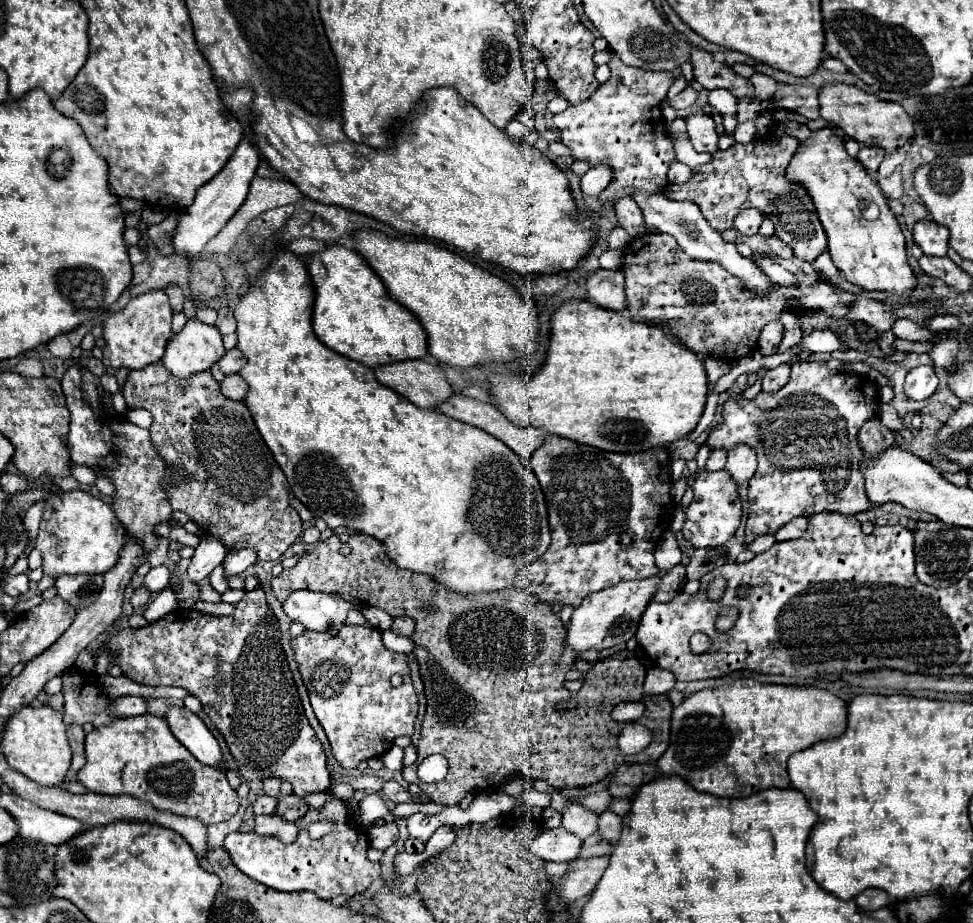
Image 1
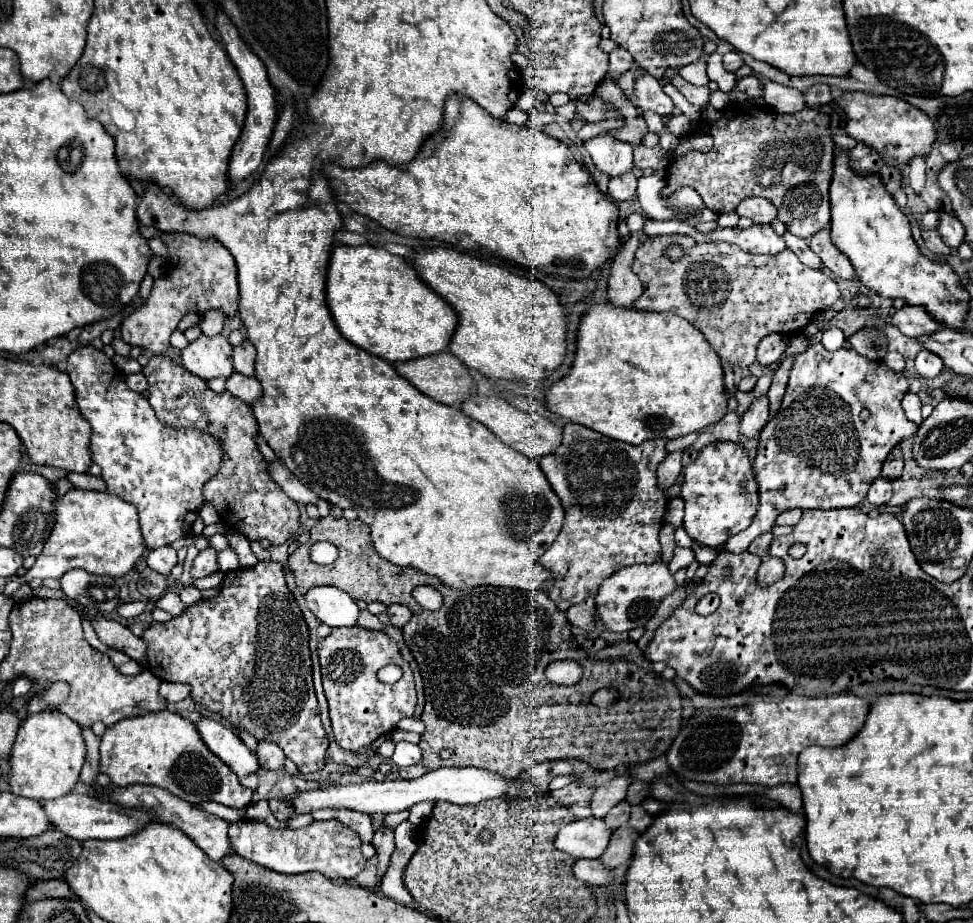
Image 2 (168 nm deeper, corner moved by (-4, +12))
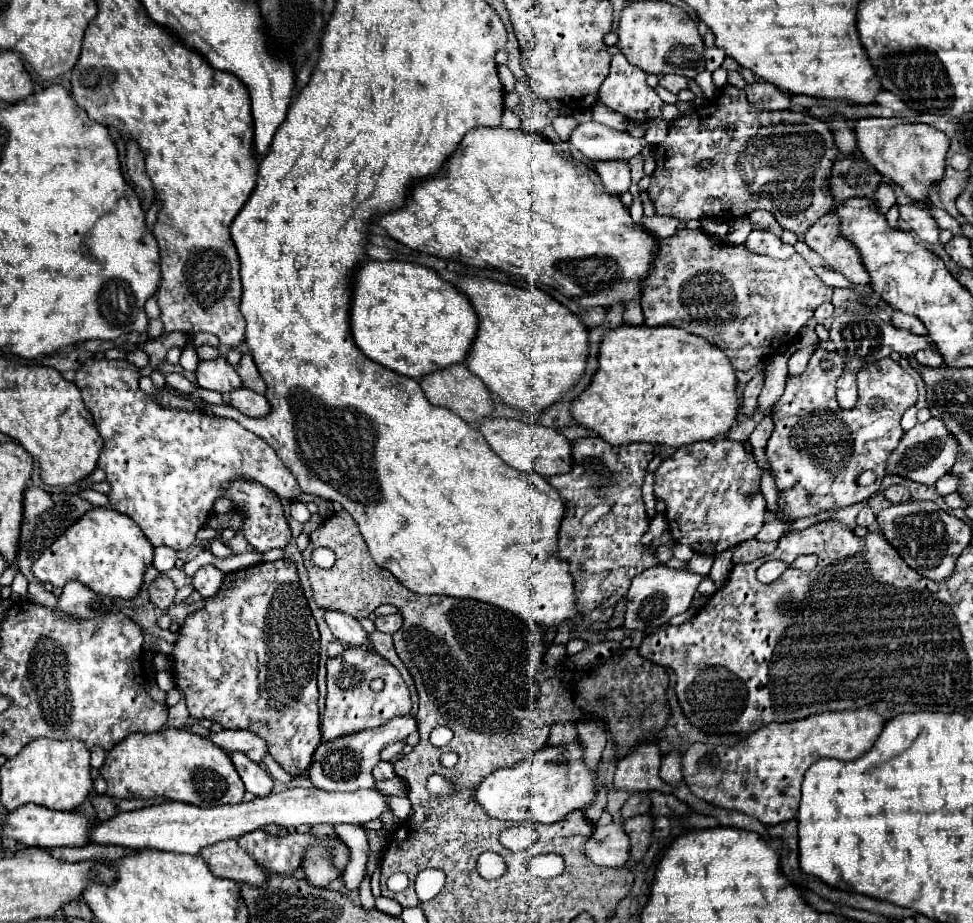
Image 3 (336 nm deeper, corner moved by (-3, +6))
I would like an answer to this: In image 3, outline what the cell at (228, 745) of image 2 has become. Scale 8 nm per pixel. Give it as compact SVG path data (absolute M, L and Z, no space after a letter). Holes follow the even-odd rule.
M230 754L230 758L232 758L248 792L252 792L258 798L272 794L274 780L266 774L266 770L262 770L254 760L246 758L246 754Z

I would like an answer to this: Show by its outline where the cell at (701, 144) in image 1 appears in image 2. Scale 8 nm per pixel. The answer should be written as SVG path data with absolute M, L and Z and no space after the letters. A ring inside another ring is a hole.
M673 76L673 78L671 78L671 84L675 84L677 90L679 90L693 106L697 106L699 110L703 110L703 108L709 106L709 88L707 88L707 86L693 86L693 84L685 82L681 76Z

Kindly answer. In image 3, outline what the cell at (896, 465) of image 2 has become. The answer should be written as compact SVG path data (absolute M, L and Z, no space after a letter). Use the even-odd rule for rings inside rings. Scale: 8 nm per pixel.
M890 486L884 496L886 496L886 500L890 500L892 504L902 504L902 502L910 500L910 492L906 490L906 486Z

